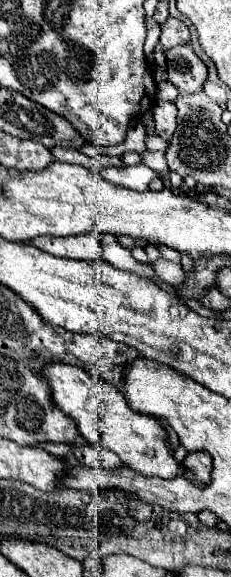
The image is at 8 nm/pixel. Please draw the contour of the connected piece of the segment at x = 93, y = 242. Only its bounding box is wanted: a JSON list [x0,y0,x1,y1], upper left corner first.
[31,234,101,260]

